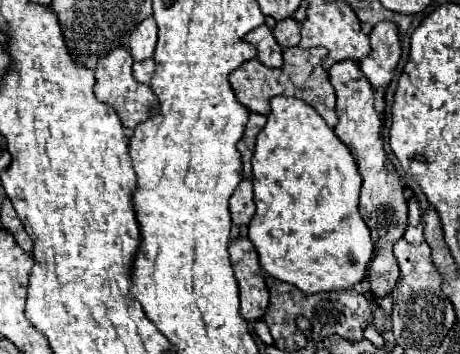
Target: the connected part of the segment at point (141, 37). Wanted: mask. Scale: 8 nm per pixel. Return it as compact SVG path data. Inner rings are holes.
M146 18L144 22L140 22L140 26L130 34L130 54L136 62L152 58L154 56L154 46L156 46L156 38L158 38L158 28L154 18Z

